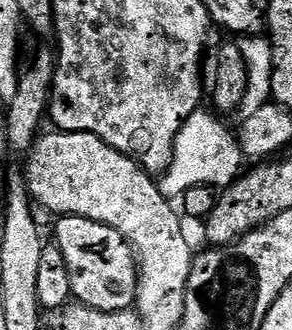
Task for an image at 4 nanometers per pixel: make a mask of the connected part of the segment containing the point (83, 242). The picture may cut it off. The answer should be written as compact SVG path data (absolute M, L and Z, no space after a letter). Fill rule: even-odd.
M60 216L55 225L54 244L58 245L65 263L69 263L72 298L102 313L131 309L139 282L135 251L116 229L97 223L92 217Z

